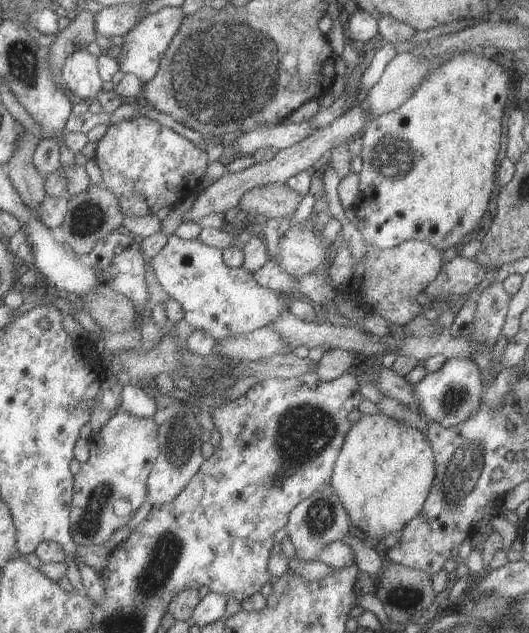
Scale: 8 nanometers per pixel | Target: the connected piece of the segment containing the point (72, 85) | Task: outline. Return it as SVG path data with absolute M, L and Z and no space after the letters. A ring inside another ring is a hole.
M75 49L62 66L62 77L68 91L79 96L85 103L95 100L104 88L105 81L100 73L98 57L86 49Z

